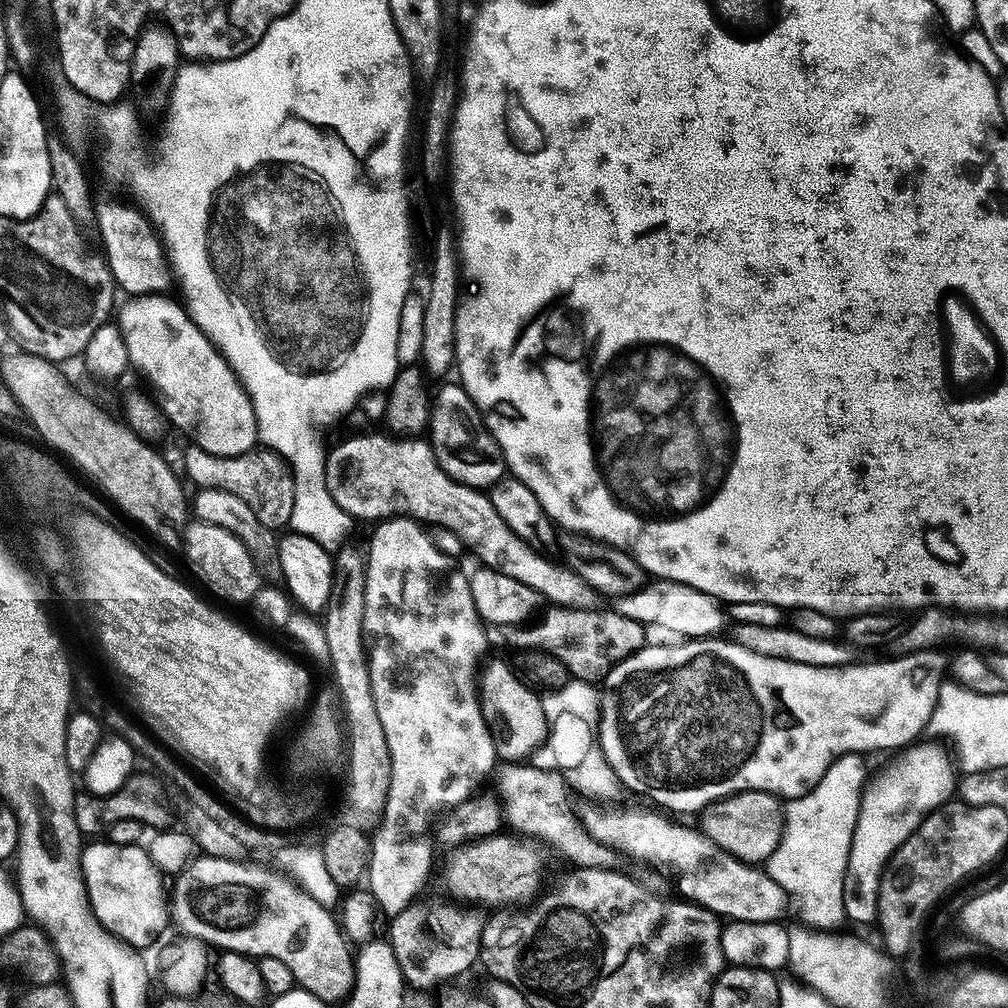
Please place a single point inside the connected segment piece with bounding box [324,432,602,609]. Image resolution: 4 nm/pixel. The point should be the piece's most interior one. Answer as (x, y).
(373, 476)

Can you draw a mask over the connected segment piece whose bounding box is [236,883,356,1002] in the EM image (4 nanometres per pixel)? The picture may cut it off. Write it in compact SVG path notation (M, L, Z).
M297 883L294 886L284 886L279 896L292 900L282 906L278 898L269 897L272 900L272 912L265 916L265 921L261 921L237 941L237 951L253 958L279 958L286 962L286 966L290 966L290 974L294 974L299 987L305 988L319 1000L343 1001L352 991L352 981L356 979L356 965L353 949L337 917L332 917L333 913L329 909L316 902Z

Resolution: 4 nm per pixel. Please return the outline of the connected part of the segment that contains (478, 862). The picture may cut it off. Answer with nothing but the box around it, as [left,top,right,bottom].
[444,834,544,908]

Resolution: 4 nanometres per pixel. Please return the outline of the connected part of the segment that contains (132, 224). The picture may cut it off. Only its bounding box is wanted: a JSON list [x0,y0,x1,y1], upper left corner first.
[93,205,174,296]

